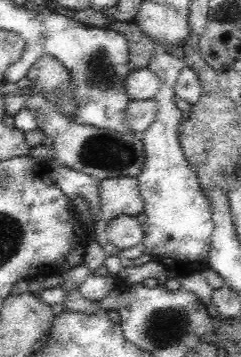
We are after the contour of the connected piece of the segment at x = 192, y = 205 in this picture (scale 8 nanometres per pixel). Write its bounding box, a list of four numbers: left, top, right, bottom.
[118,44,215,277]

